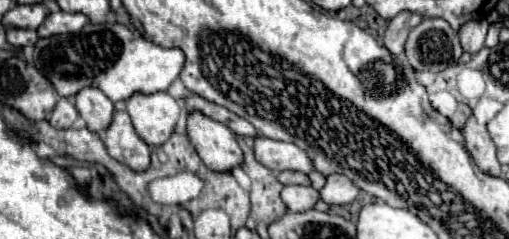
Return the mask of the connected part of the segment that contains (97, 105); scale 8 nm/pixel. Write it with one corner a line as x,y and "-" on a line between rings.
84,88
80,94
76,94
76,110
86,122
86,128
90,132
102,132
110,126
114,116
114,104
112,100
98,88

